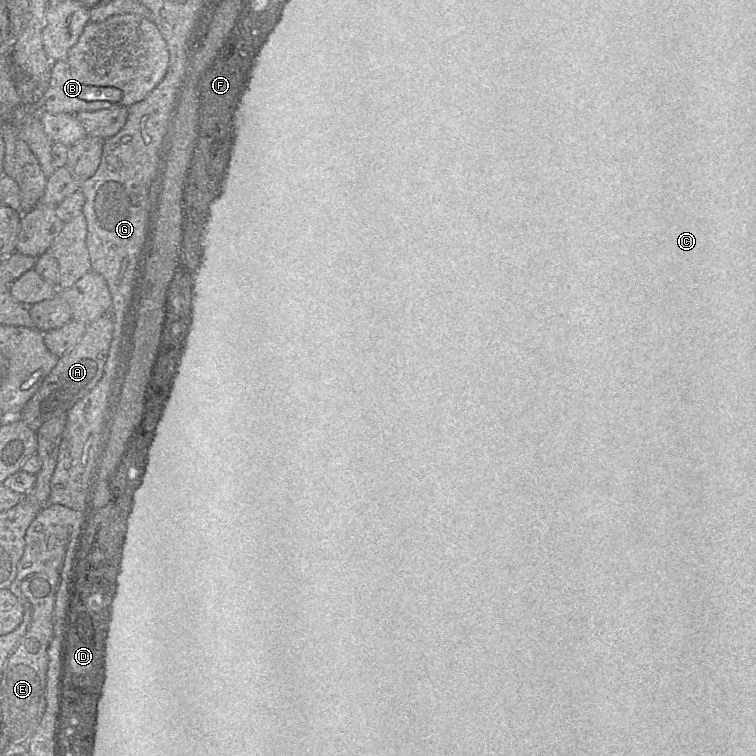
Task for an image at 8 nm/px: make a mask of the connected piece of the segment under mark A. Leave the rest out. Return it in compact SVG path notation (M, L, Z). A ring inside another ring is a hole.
M107 314L85 325L85 332L81 339L70 351L59 357L54 368L18 415L18 419L35 432L46 421L67 413L76 402L98 383L103 375L113 339L113 320Z

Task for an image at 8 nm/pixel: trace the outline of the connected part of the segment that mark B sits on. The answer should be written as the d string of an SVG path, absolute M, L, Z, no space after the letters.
M119 14L101 22L89 22L63 59L52 63L48 87L34 103L22 103L26 112L41 118L44 113L76 115L83 111L129 107L143 100L163 79L169 61L167 45L152 20L135 14Z

